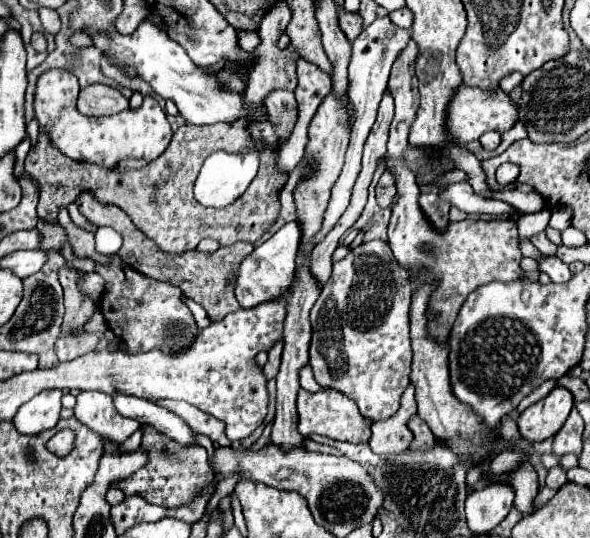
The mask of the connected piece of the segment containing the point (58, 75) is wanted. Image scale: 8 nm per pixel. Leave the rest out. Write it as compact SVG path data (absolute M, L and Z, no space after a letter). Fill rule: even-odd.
M63 69L47 71L37 81L35 117L39 119L39 131L49 133L53 145L61 149L63 155L77 161L117 165L125 157L139 157L145 161L153 161L167 149L173 131L165 117L165 111L153 97L145 97L143 105L135 111L125 109L111 117L87 117L81 115L75 107L77 95L79 95L77 77Z

